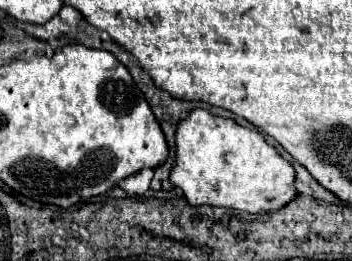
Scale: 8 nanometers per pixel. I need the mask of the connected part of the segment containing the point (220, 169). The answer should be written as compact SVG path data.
M207 110L189 112L189 116L177 124L175 148L177 148L175 166L169 174L169 180L173 186L183 190L191 206L209 204L209 206L223 206L223 208L249 212L249 214L259 214L259 212L281 208L283 204L291 202L293 196L297 194L293 188L293 180L295 180L293 166L287 160L283 160L275 152L275 148L263 140L259 132L243 128L231 118L213 116Z

